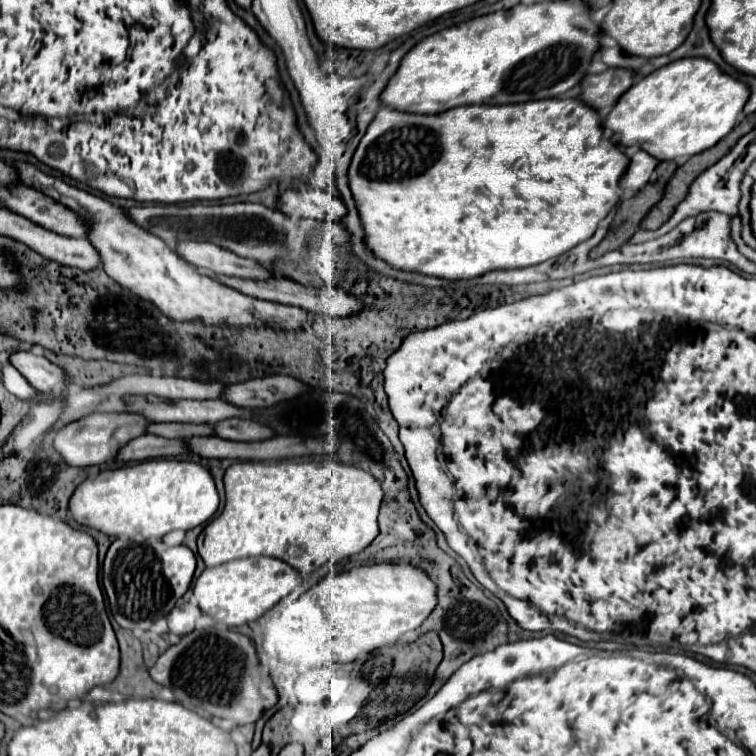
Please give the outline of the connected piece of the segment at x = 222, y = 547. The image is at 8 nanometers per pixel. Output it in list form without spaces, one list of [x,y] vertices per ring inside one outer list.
[[[335,460],[321,462],[235,462],[225,470],[225,508],[213,518],[201,536],[199,556],[207,566],[219,566],[229,560],[249,556],[273,556],[285,560],[301,574],[309,574],[325,562],[359,554],[379,534],[377,516],[383,500],[381,484],[375,476],[361,468],[339,464]]]

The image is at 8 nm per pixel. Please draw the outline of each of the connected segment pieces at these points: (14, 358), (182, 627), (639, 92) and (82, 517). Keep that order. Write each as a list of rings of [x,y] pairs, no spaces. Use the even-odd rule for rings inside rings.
[[[19,350],[9,356],[9,362],[27,378],[27,382],[35,390],[43,394],[55,392],[65,382],[65,374],[61,372],[61,368],[51,364],[45,356],[37,356],[33,352]]]
[[[187,602],[187,604],[181,604],[181,606],[175,606],[171,610],[171,614],[167,616],[169,620],[169,630],[179,634],[179,636],[185,636],[189,634],[191,630],[195,630],[195,622],[197,618],[201,616],[203,612],[199,610],[199,606]]]
[[[679,58],[651,72],[649,76],[641,78],[637,84],[633,84],[619,98],[615,108],[607,114],[603,126],[619,134],[621,146],[635,144],[641,150],[655,156],[657,160],[673,160],[673,162],[683,164],[685,160],[699,154],[701,150],[715,146],[721,138],[725,138],[733,130],[749,96],[751,96],[751,90],[745,82],[721,72],[721,68],[709,58]]]
[[[173,458],[145,460],[135,466],[103,470],[95,480],[83,480],[69,498],[69,512],[77,524],[95,528],[115,538],[135,534],[141,534],[143,538],[161,538],[173,530],[191,530],[199,524],[205,524],[217,512],[217,508],[219,508],[219,494],[209,470],[197,462],[173,460]]]

